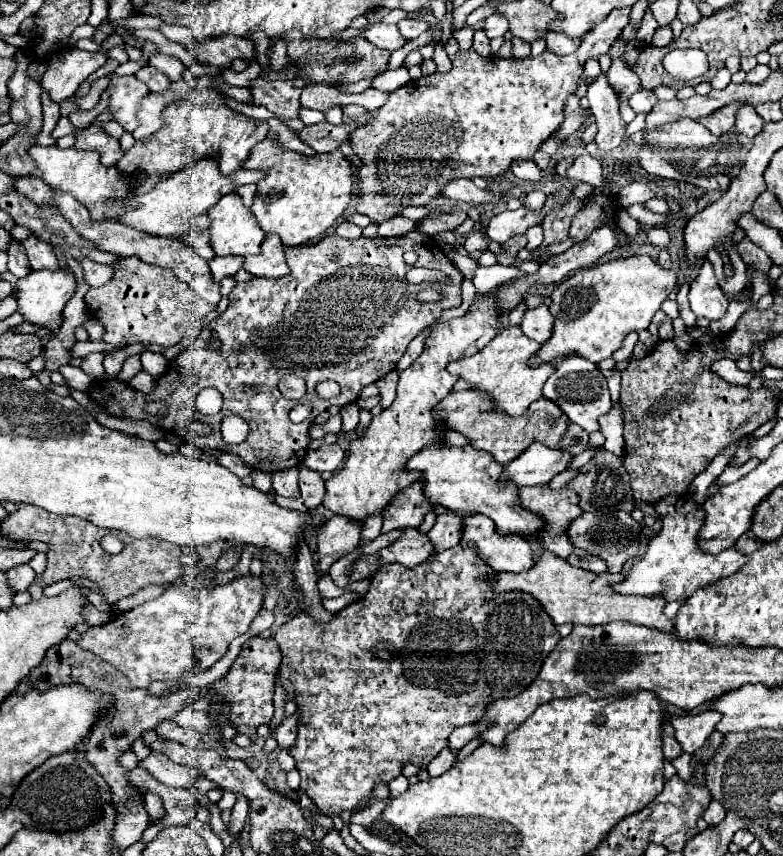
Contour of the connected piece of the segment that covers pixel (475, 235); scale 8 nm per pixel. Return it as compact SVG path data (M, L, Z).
M472 230L472 232L466 236L464 248L466 248L466 250L478 250L478 252L486 252L486 250L488 250L488 238L486 238L482 232Z

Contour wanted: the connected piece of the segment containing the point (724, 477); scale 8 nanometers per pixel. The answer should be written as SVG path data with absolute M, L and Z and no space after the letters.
M728 464L724 468L723 473L719 476L718 482L709 487L707 497L710 498L712 495L714 495L722 485L735 482L736 480L745 476L745 474L746 470L744 466L734 467Z

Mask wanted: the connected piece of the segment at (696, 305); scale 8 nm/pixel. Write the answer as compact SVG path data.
M708 260L700 266L698 276L692 280L688 298L690 298L690 308L694 310L694 314L698 318L718 320L724 316L728 302L724 298L722 288L718 286L718 280L714 276L714 268Z

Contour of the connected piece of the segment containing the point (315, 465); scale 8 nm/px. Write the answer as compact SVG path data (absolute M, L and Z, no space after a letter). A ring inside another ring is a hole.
M324 444L316 450L308 450L304 464L318 472L336 472L344 464L344 452L338 444Z

